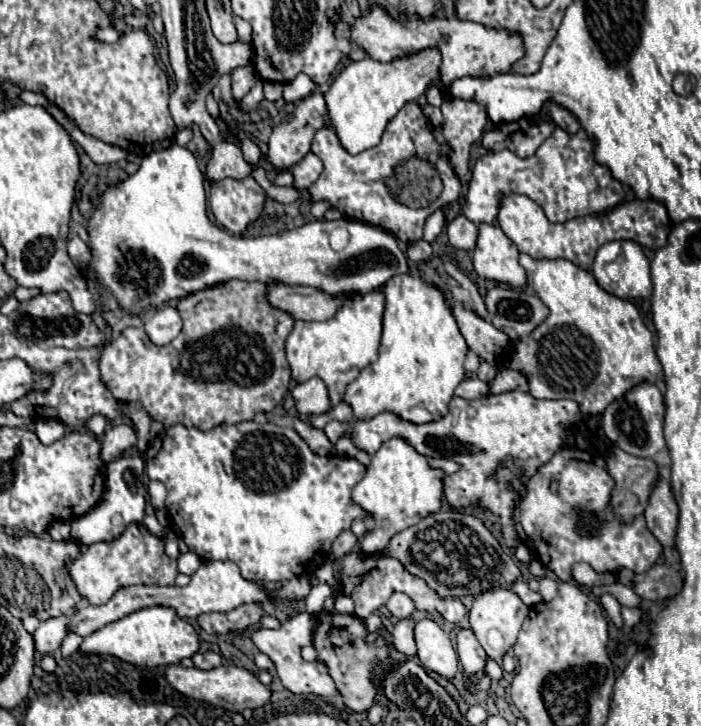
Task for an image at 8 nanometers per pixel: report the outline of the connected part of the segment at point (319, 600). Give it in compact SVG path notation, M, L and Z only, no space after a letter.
M318 584L311 588L306 597L306 611L316 615L323 609L324 600L333 593L334 589L326 584Z

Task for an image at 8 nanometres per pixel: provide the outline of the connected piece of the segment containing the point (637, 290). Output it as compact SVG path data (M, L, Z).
M613 240L613 242L603 244L595 256L593 276L603 290L619 298L645 298L653 290L651 274L649 274L649 260L643 254L643 248L633 240Z

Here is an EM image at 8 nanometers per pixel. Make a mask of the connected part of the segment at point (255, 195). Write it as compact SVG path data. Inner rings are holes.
M251 176L245 180L223 178L219 182L211 182L209 206L219 226L241 236L255 220L261 218L265 192Z

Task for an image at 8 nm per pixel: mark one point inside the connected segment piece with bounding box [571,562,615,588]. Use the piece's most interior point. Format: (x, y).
(582, 573)

